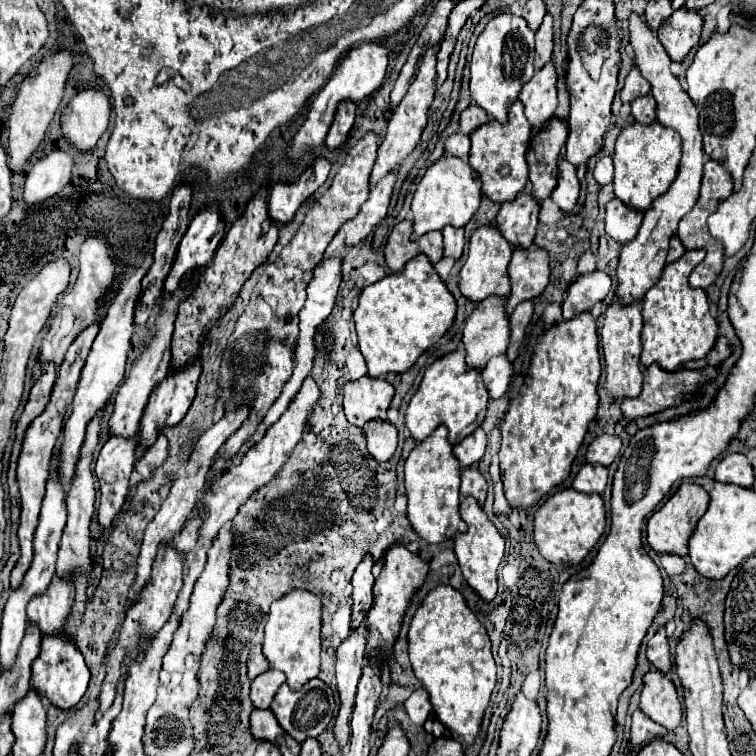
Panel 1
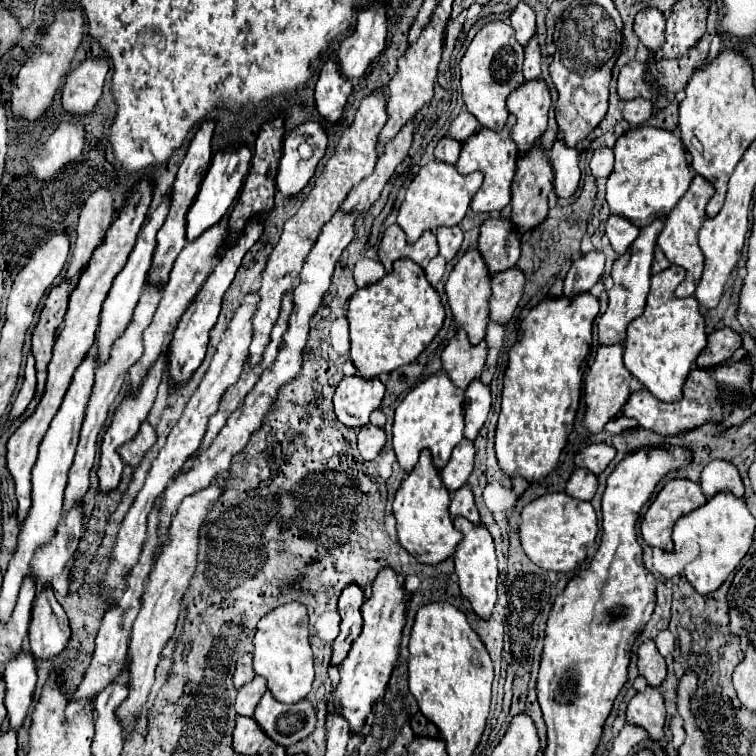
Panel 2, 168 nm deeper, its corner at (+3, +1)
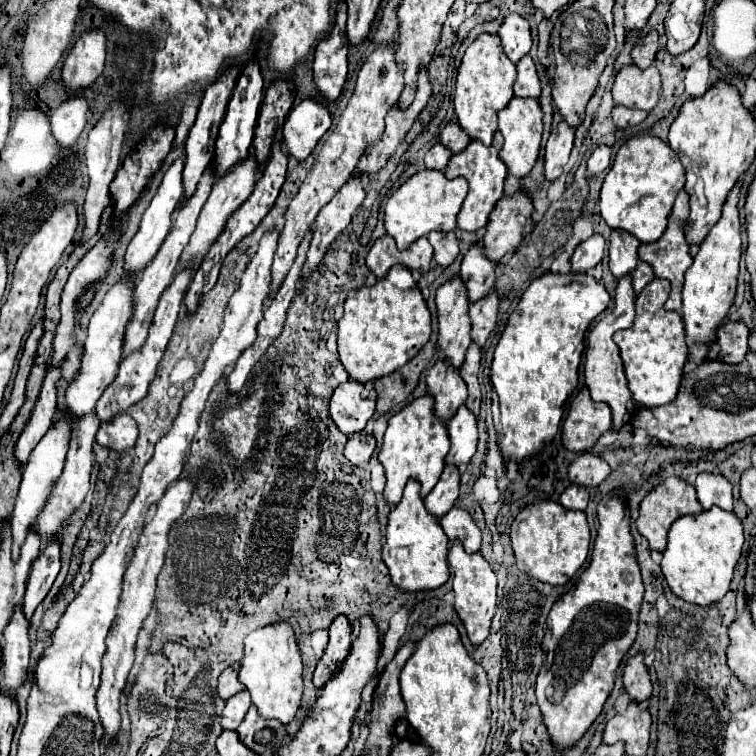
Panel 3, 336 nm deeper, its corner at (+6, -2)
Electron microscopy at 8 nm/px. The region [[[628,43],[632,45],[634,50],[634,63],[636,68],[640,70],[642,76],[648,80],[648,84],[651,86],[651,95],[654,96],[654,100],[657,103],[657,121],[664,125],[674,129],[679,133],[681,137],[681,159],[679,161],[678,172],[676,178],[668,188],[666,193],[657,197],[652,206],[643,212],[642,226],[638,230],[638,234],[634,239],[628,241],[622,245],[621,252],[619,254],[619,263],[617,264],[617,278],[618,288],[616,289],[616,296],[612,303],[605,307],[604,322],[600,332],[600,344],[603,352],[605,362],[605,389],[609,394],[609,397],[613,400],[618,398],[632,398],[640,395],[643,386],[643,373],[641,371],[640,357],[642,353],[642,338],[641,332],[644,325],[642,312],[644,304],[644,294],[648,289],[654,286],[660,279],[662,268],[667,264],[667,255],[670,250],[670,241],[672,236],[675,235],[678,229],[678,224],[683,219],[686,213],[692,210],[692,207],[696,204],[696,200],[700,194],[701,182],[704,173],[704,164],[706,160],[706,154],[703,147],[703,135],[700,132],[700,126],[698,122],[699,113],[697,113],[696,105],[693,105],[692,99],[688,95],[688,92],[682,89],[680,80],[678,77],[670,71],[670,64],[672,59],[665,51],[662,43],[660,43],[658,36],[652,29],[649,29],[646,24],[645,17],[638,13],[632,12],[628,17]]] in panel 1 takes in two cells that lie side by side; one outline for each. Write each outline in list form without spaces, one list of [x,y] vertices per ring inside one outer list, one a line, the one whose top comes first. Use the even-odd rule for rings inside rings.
[[[632,12],[628,17],[628,43],[634,50],[634,63],[651,86],[651,95],[657,103],[657,121],[674,129],[681,137],[681,159],[676,178],[666,193],[657,197],[652,206],[643,212],[642,226],[634,239],[622,245],[617,264],[618,288],[616,295],[623,303],[644,298],[648,289],[660,279],[662,268],[667,264],[670,241],[678,229],[678,224],[686,213],[692,210],[700,194],[706,154],[703,135],[698,122],[699,113],[688,92],[682,89],[678,77],[670,71],[672,59],[665,51],[658,36],[646,24],[645,17]]]
[[[615,296],[612,303],[605,307],[604,322],[600,332],[600,344],[605,362],[605,389],[613,400],[618,398],[632,398],[640,395],[643,386],[640,357],[642,353],[641,332],[644,325],[644,299],[623,303],[619,296]]]

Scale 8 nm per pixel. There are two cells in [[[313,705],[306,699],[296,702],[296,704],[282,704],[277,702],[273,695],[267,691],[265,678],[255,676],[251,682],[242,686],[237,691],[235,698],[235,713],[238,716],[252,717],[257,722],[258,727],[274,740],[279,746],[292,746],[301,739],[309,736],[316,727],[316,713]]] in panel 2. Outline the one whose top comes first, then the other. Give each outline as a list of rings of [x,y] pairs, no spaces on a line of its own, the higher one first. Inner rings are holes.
[[[257,675],[251,682],[239,688],[235,698],[236,715],[252,717],[259,699],[265,692],[267,692],[266,680]]]
[[[267,691],[259,699],[252,718],[270,740],[287,748],[313,732],[316,727],[315,712],[306,699],[296,704],[282,704]]]

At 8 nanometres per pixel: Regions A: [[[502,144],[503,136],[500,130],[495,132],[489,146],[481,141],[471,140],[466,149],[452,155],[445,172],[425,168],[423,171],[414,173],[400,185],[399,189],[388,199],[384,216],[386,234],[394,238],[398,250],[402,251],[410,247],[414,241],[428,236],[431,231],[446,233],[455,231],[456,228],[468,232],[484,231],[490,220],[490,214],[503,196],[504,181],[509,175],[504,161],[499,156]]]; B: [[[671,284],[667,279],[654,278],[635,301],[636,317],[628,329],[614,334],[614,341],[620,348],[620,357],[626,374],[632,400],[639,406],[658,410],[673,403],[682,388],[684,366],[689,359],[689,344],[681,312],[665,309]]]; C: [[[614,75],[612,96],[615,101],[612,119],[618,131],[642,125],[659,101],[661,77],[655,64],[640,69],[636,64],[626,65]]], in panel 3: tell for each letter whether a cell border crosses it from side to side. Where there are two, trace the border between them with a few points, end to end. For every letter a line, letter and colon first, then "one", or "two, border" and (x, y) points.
A: two, border (445, 172), (450, 179), (462, 176), (468, 184), (456, 216), (457, 227)
B: one
C: two, border (615, 104), (639, 108), (647, 112)

